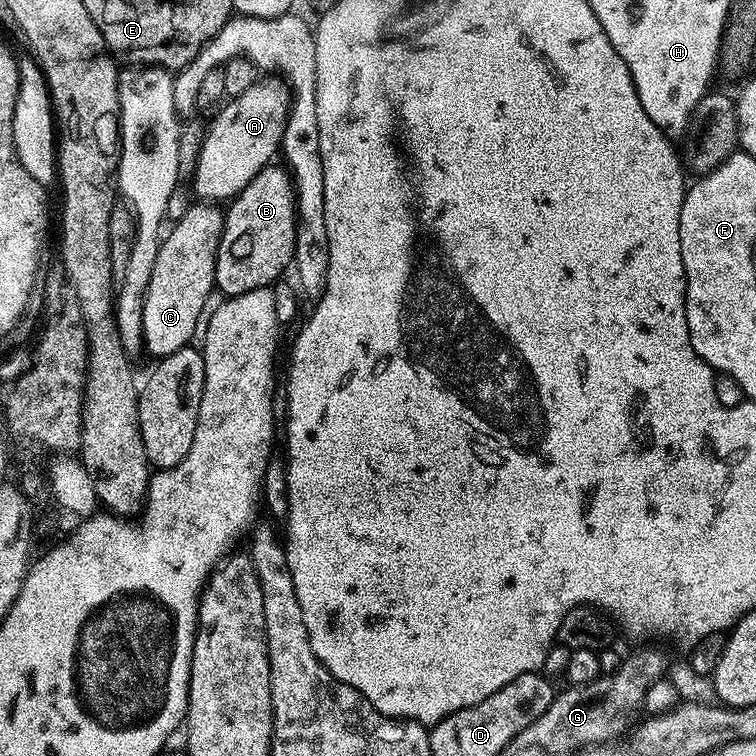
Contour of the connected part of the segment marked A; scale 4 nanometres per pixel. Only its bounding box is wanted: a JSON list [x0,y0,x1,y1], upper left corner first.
[196,74,294,202]

